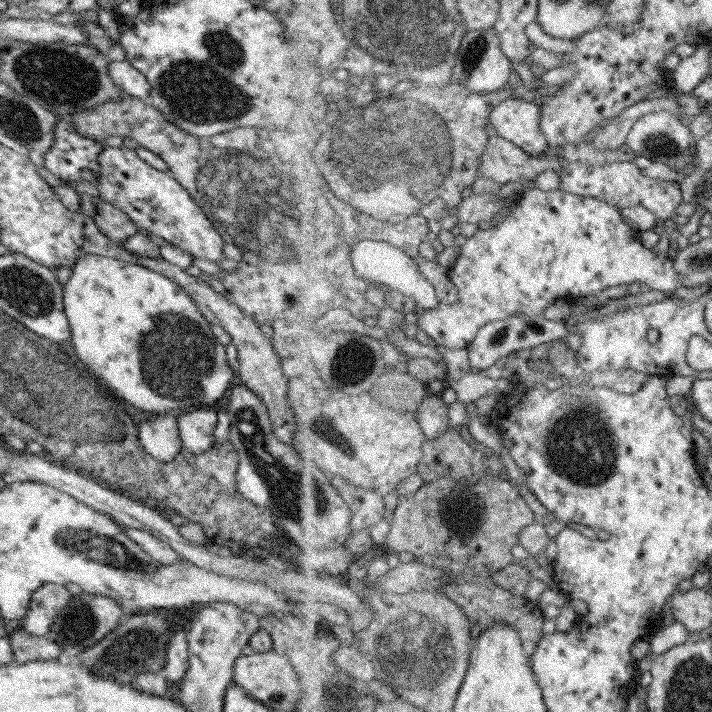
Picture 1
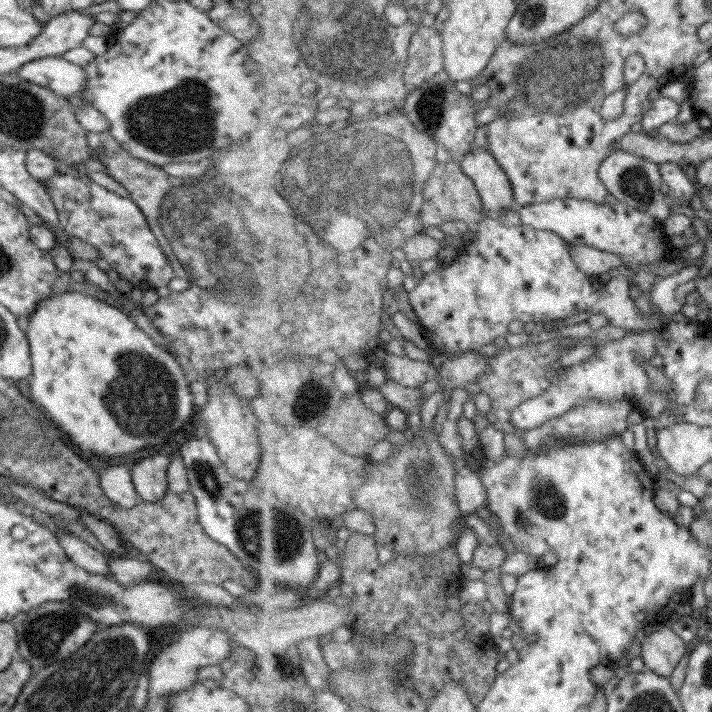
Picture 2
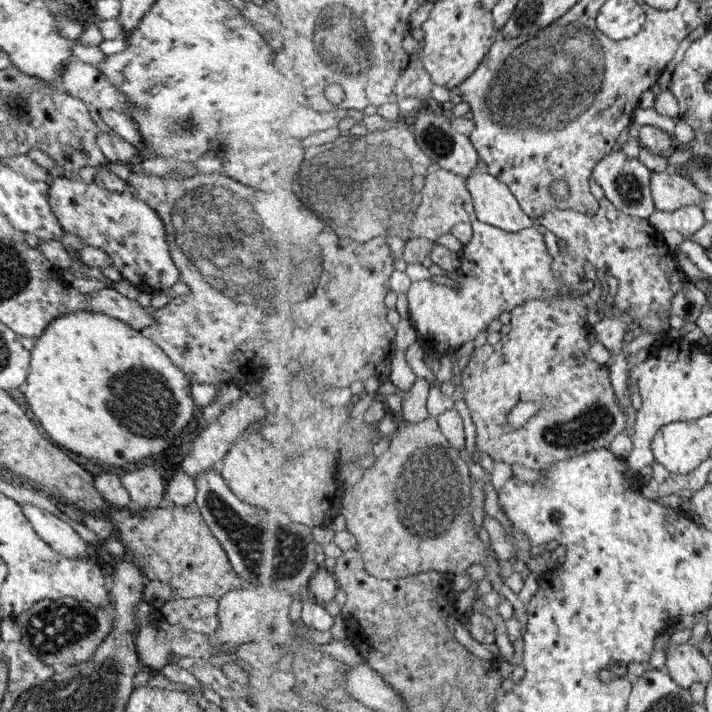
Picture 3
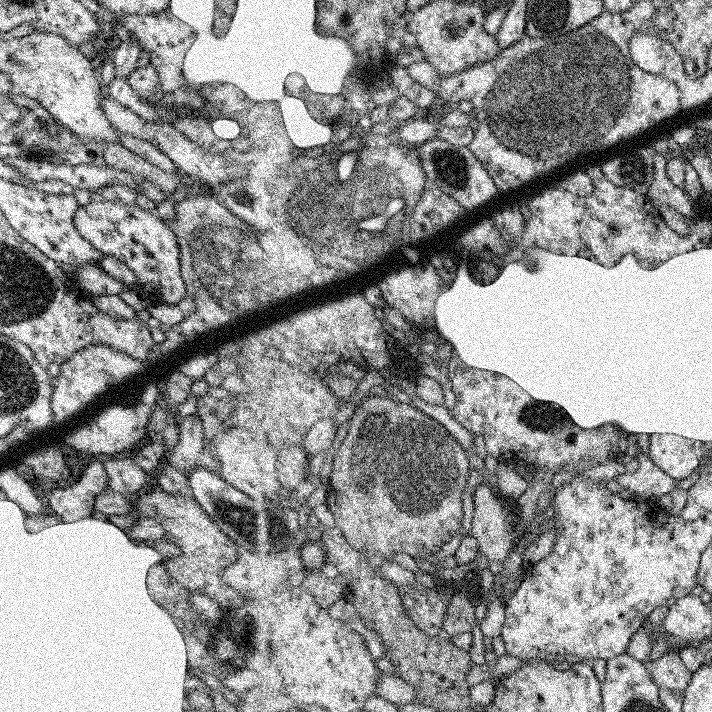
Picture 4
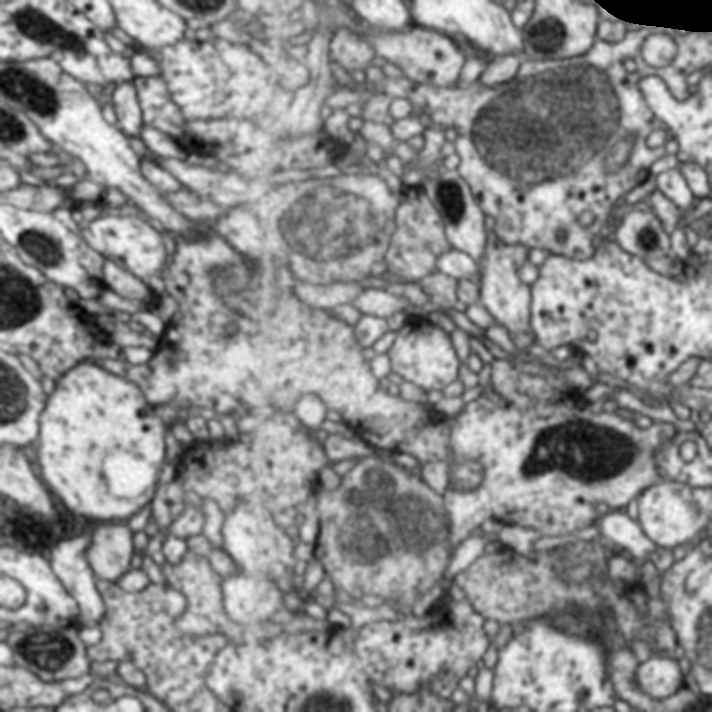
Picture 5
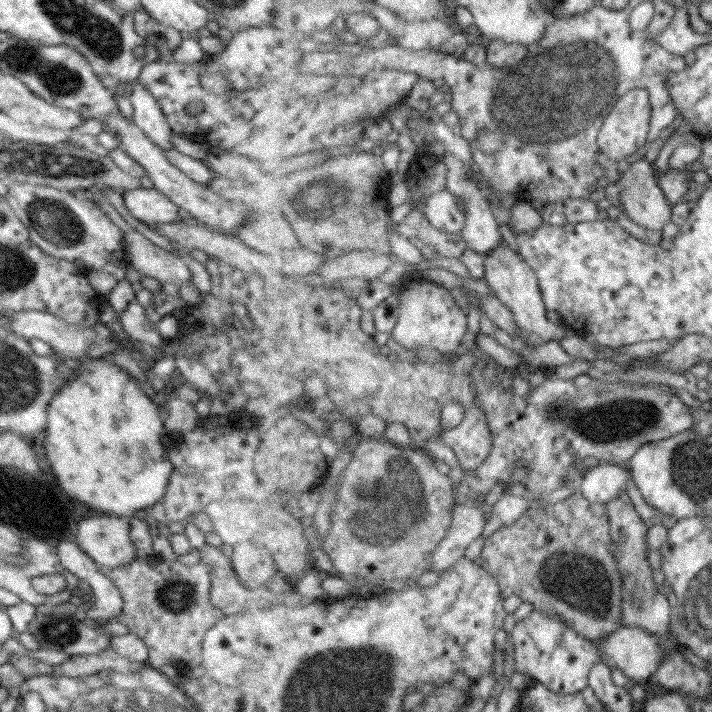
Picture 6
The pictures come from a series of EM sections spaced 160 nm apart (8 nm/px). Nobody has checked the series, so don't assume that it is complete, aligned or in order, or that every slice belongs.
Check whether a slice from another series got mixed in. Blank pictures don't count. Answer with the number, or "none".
none

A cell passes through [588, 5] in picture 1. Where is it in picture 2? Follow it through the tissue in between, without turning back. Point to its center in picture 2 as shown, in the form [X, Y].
[559, 7]

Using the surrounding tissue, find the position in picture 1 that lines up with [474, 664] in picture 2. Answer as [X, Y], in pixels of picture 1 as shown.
[515, 630]

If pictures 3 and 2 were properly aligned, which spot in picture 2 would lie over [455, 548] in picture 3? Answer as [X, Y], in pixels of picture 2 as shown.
[451, 538]

